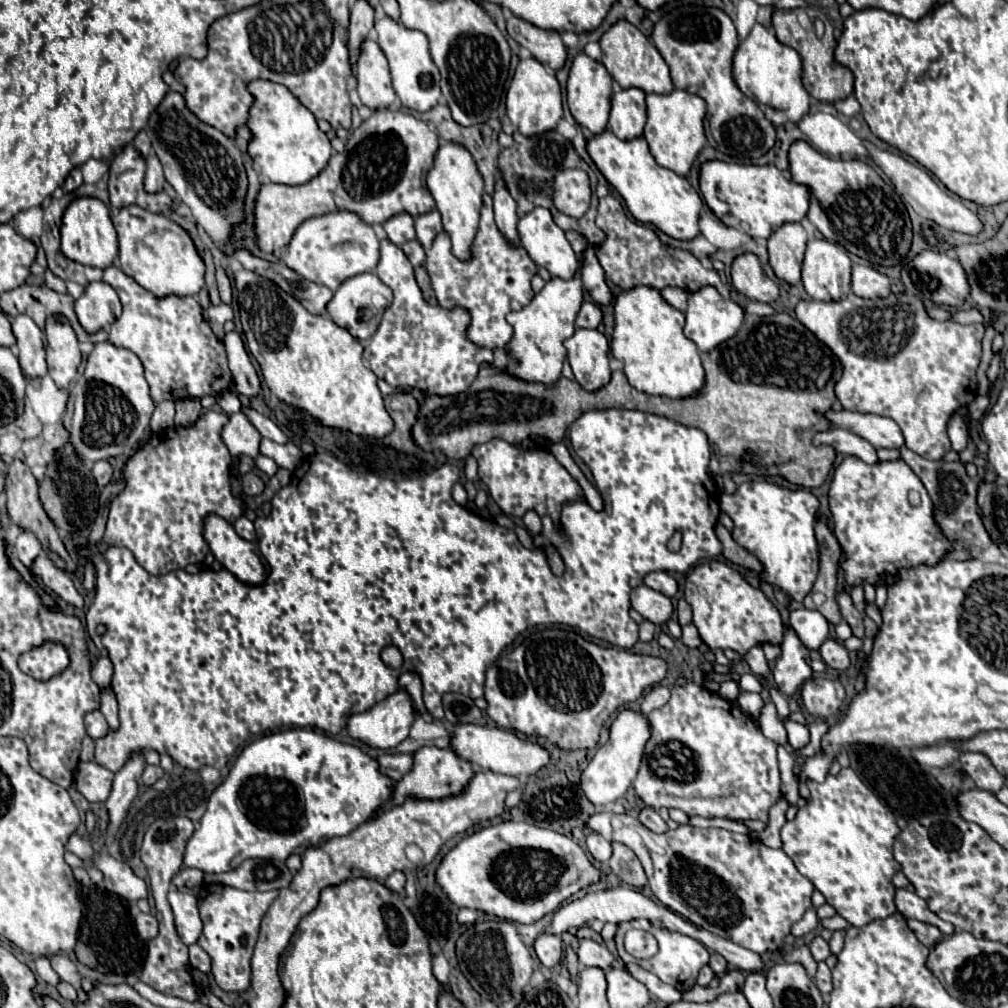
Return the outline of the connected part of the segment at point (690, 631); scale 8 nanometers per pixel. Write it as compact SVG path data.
M685 625L683 627L683 637L681 641L687 645L687 647L699 647L701 645L701 637L699 637L699 631L695 625Z

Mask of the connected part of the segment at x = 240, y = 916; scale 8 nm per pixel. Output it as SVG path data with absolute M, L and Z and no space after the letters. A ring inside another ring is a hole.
M205 883L197 895L199 913L203 921L203 933L199 947L211 957L213 977L223 991L247 991L251 985L251 955L259 935L259 923L269 905L277 899L277 891L241 891L221 883Z

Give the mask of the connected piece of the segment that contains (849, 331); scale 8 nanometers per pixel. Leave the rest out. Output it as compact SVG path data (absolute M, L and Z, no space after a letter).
M849 293L841 301L799 301L795 307L797 319L823 341L841 361L843 375L835 385L835 395L843 409L859 413L875 413L891 417L905 435L905 445L925 459L941 459L949 449L947 421L959 409L975 399L975 371L981 359L983 323L961 325L955 321L935 321L927 315L923 301L915 295L889 295L887 299L861 299Z

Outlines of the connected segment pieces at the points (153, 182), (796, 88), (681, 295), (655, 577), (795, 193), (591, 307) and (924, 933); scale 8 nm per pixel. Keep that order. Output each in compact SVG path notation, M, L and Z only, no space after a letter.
M149 155L147 157L147 173L145 173L145 191L159 193L159 191L163 191L163 185L165 185L165 177L163 177L161 163L157 161L155 155Z
M755 25L753 31L739 43L735 55L733 55L733 77L737 87L751 99L755 99L757 103L769 105L773 109L793 109L795 115L791 115L791 121L799 121L807 111L809 111L809 93L805 91L803 83L801 83L801 57L795 49L791 49L789 45L779 43L779 39L775 37L775 33L769 33L763 25Z
M665 287L661 291L661 295L665 297L665 301L669 305L673 305L675 309L679 311L685 311L687 309L687 291L685 289L679 289L679 287Z
M665 571L649 573L645 577L645 585L655 589L655 591L659 591L659 593L663 593L663 595L667 595L667 597L673 597L677 593L677 581L669 573L665 573Z
M717 159L705 161L699 169L699 187L717 219L751 237L767 239L783 223L801 221L809 207L809 189L785 179L775 165L739 165Z
M585 301L581 305L581 311L577 313L577 321L575 321L575 327L589 327L589 329L595 329L599 323L603 321L603 313L601 313L601 307L593 301Z
M907 919L907 925L909 929L915 933L915 937L927 945L927 947L933 947L943 935L941 931L935 927L935 925L929 925L929 923L923 923L923 921L917 921L917 919Z

